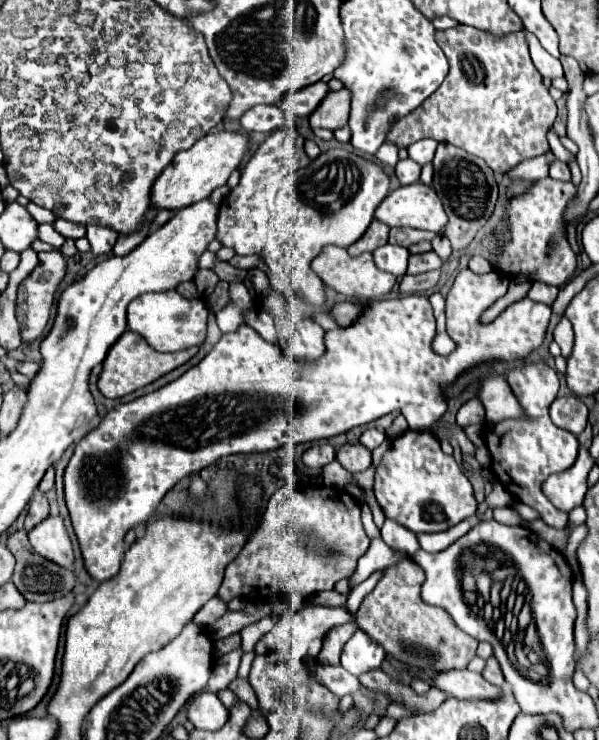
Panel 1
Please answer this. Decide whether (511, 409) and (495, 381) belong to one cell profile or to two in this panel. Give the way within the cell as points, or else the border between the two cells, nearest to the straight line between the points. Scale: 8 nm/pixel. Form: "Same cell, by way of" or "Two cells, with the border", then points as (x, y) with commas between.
Same cell, by way of (506, 406)

